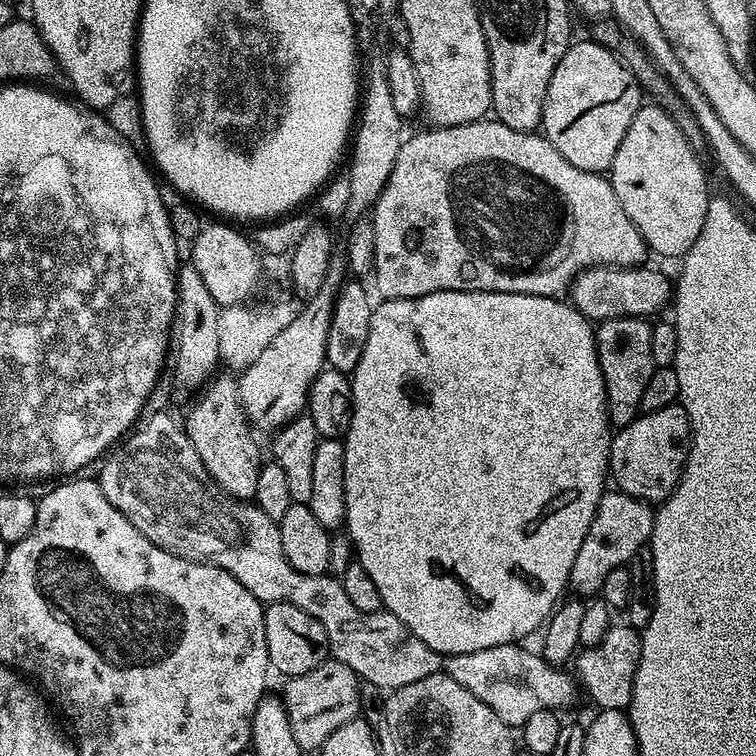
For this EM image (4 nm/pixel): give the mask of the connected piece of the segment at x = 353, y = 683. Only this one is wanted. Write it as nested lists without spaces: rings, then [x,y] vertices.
[[[331,658],[314,666],[306,674],[298,674],[287,681],[282,691],[286,718],[290,718],[290,730],[294,730],[294,742],[305,752],[315,753],[330,738],[333,728],[357,719],[361,715],[361,679],[342,662]]]

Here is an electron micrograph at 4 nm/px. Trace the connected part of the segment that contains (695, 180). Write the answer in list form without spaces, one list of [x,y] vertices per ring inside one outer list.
[[[641,106],[634,114],[634,122],[630,122],[630,130],[626,130],[626,138],[622,138],[618,154],[614,154],[610,179],[626,218],[638,226],[649,249],[655,255],[657,252],[660,256],[683,258],[702,234],[702,222],[706,222],[708,180],[675,118],[663,107],[655,107]]]

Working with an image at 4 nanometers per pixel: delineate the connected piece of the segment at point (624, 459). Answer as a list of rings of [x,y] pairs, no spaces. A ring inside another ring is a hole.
[[[679,403],[637,416],[634,422],[619,429],[612,438],[610,476],[613,481],[616,479],[615,487],[652,506],[667,500],[684,472],[691,438],[688,415]]]

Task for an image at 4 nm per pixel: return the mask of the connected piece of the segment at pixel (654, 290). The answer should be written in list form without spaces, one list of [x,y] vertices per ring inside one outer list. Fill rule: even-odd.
[[[649,266],[634,268],[588,268],[572,280],[570,303],[589,321],[613,320],[619,316],[643,316],[652,318],[655,312],[669,307],[674,296],[674,284],[664,272]],[[572,296],[572,297],[571,297]]]

